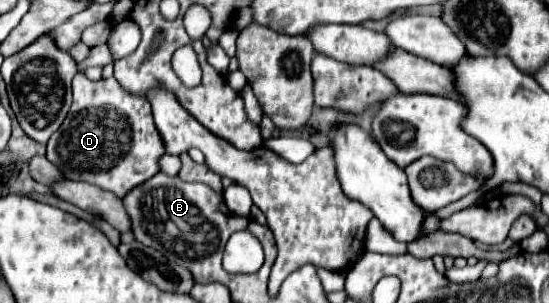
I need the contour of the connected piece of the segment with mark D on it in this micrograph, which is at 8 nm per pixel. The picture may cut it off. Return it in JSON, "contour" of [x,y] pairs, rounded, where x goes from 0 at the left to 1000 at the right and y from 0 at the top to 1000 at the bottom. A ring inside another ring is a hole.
{"contour":[[[151,238],[133,257],[133,343],[111,422],[86,469],[86,528],[97,535],[126,594],[151,594],[224,653],[239,620],[260,607],[290,568],[290,521],[301,508],[301,475],[282,422],[275,350],[264,317],[228,304],[209,257],[166,271]]]}

